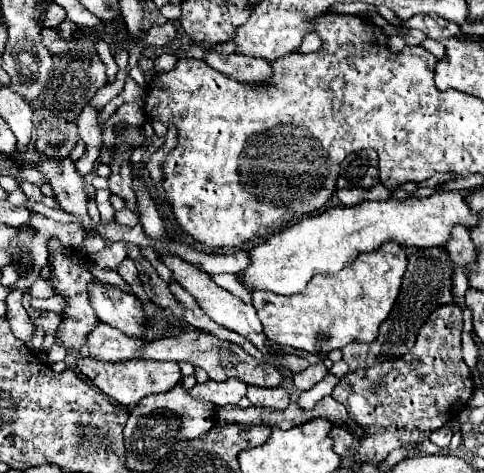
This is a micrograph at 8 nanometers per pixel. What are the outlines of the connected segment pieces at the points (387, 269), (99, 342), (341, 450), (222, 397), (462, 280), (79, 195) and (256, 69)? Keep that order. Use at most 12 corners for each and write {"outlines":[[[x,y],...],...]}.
{"outlines":[[[396,242],[304,292],[252,292],[270,340],[306,352],[372,342],[398,296]],[[104,322],[88,334],[96,360],[130,360],[144,342]],[[336,426],[330,436],[338,456],[352,448],[352,432]],[[208,380],[190,394],[196,400],[226,406],[246,396],[244,382]],[[462,268],[454,270],[454,302],[464,304],[468,278]],[[34,140],[18,158],[50,176],[60,208],[76,218],[86,238],[94,222],[86,210],[84,178],[72,158],[44,156]],[[208,52],[204,62],[238,82],[264,84],[272,68],[264,58]]]}

